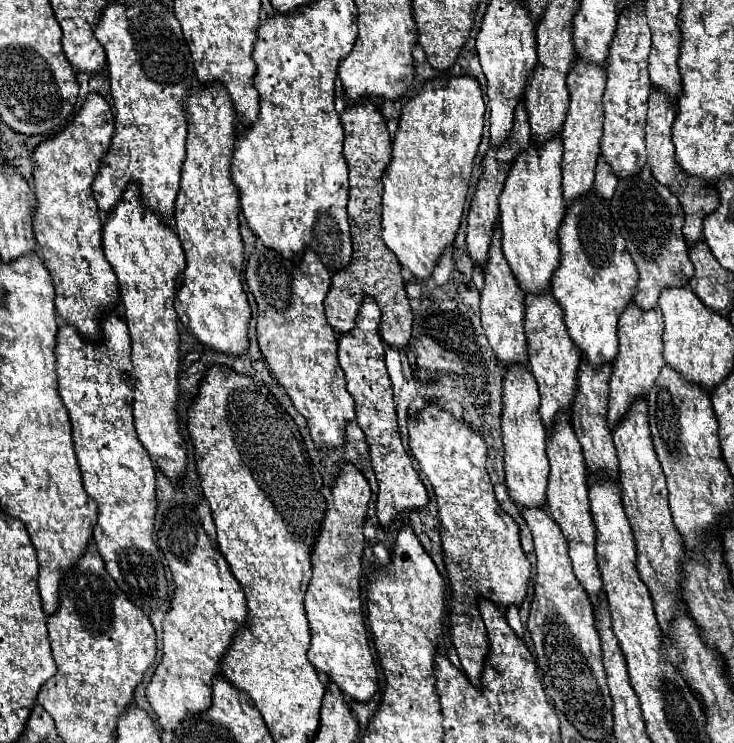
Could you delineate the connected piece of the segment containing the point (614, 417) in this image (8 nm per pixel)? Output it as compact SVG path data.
M631 301L627 305L627 309L621 313L621 317L619 317L619 353L613 361L613 373L611 373L611 383L609 383L611 395L609 395L607 421L611 427L625 415L625 411L637 397L645 395L653 387L661 367L665 365L661 335L663 335L663 315L661 315L659 307L643 311L635 305L635 301Z

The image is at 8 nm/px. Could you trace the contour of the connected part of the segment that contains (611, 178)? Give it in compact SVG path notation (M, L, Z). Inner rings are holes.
M599 155L597 167L595 167L595 191L597 191L601 197L611 199L615 187L617 187L617 175L615 175L613 169L609 167L609 163Z

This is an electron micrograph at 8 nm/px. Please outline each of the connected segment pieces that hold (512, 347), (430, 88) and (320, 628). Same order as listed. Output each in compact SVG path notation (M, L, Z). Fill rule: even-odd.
M495 223L493 227L493 237L489 245L489 259L483 269L483 291L481 291L481 321L483 321L483 331L497 353L499 361L509 367L513 363L527 363L527 341L525 341L525 331L523 331L523 317L525 317L525 293L519 287L505 255L501 249L501 227Z
M437 75L427 79L421 91L403 105L399 117L399 129L393 139L391 161L381 177L383 183L383 241L397 255L399 263L407 267L415 279L427 279L433 273L435 263L447 245L453 243L455 233L461 223L461 213L465 207L467 187L471 179L473 161L483 133L485 103L481 97L481 87L475 77L443 77Z
M343 463L331 489L333 505L327 507L317 543L311 551L313 577L305 593L305 613L311 627L307 657L313 667L335 681L341 691L361 703L377 691L377 669L369 647L369 635L361 613L361 555L365 549L363 521L371 487L353 463Z

